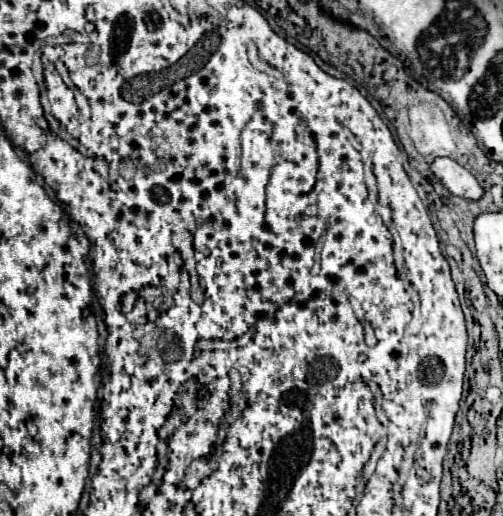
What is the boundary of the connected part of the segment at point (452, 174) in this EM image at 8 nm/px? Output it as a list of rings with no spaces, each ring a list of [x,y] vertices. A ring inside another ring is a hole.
[[[447,157],[435,159],[435,163],[431,165],[431,171],[457,197],[463,197],[467,201],[479,201],[483,197],[483,193],[485,193],[485,189],[475,179],[475,175],[469,173],[459,163],[455,163],[453,159],[447,159]]]

